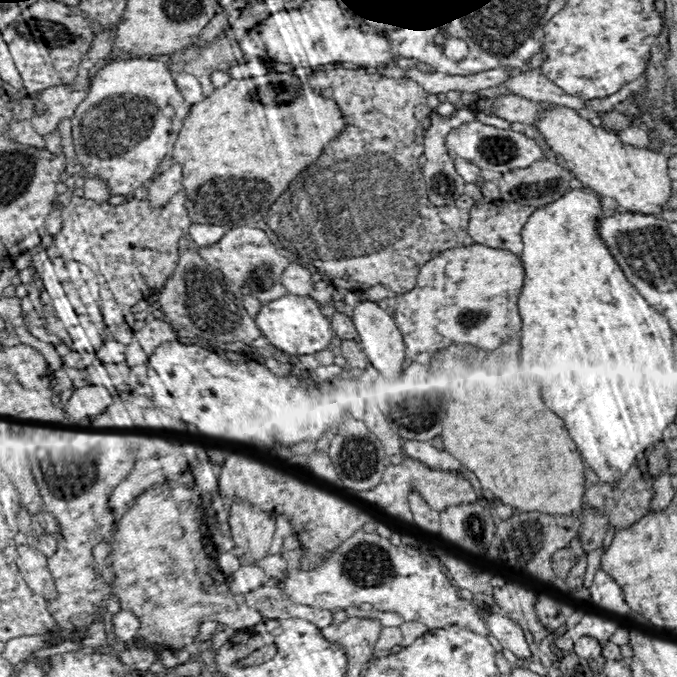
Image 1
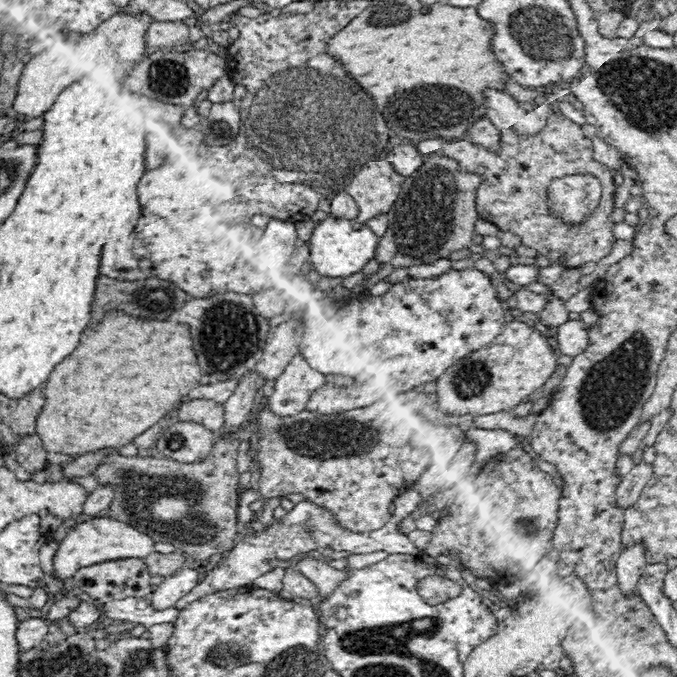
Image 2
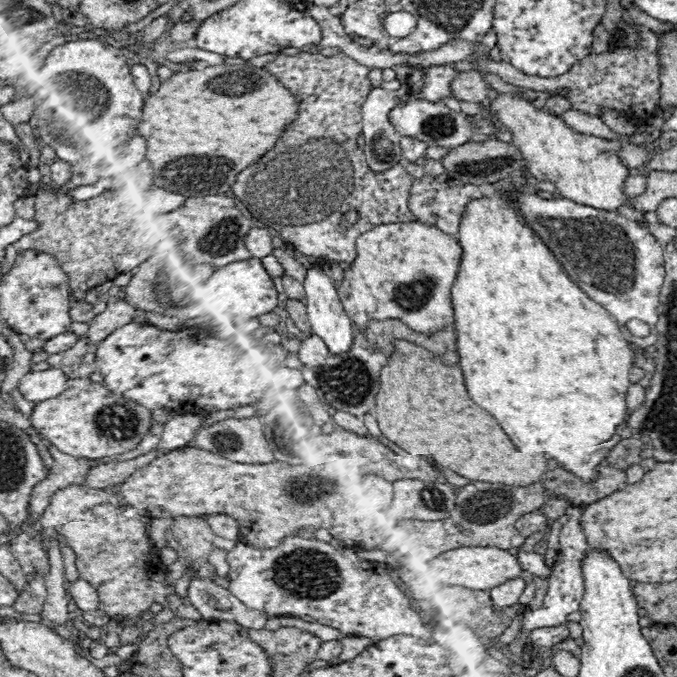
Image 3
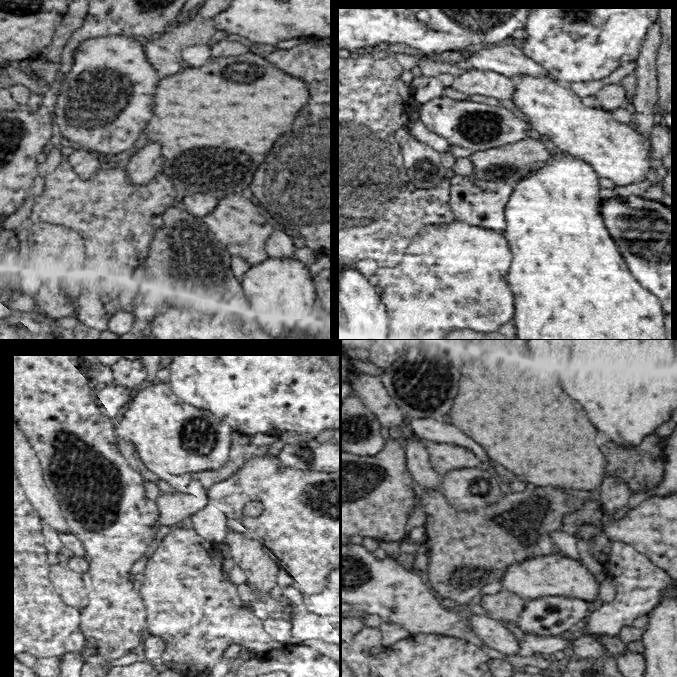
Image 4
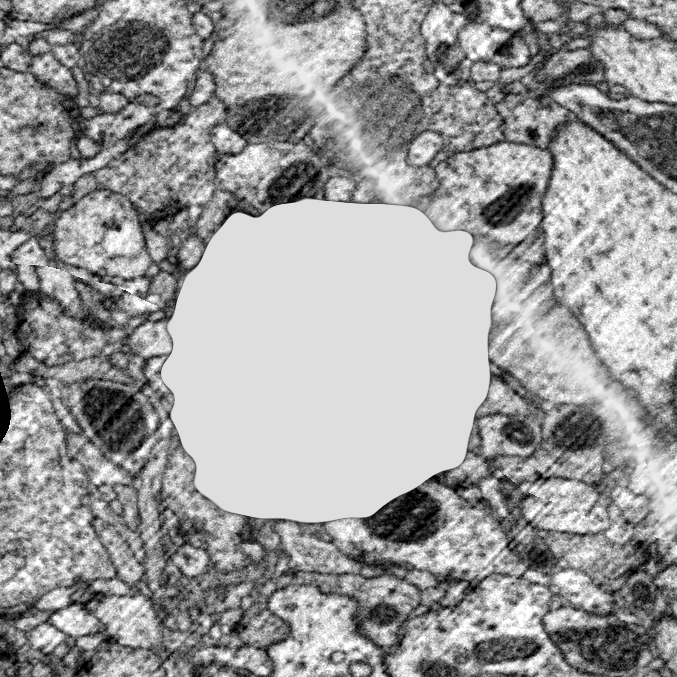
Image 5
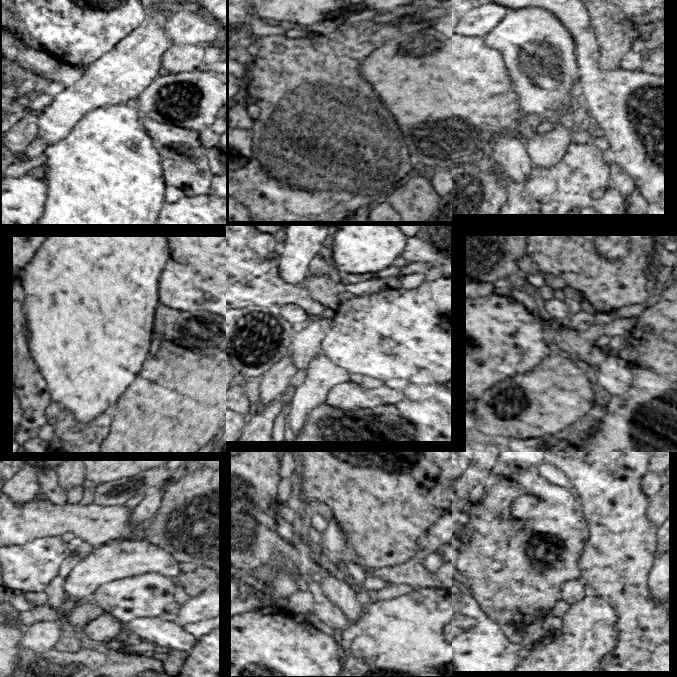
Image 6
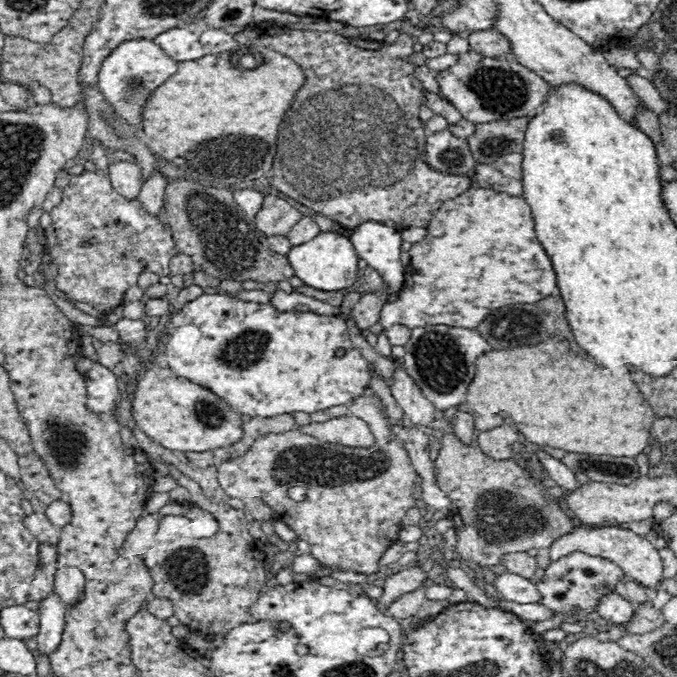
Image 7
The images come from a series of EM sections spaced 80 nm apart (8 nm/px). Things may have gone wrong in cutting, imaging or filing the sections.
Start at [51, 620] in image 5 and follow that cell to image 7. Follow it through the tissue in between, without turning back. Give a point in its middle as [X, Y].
[19, 623]

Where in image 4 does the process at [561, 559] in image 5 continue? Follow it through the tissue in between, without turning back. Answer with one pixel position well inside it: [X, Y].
[506, 607]

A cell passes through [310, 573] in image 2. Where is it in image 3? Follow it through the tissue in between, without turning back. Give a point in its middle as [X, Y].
[292, 650]

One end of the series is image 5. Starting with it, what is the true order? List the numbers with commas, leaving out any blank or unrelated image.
5, 3, 1, 4, 2, 6, 7

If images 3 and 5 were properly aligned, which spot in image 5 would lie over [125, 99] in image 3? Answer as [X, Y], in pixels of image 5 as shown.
[185, 44]

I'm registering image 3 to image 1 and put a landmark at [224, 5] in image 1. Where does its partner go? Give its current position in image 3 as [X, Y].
[170, 0]

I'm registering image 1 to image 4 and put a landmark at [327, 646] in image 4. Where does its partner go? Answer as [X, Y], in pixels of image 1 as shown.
[316, 612]

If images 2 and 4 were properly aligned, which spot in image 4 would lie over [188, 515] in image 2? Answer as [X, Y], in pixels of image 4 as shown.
[468, 556]

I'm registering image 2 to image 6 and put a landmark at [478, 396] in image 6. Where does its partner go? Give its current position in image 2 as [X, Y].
[438, 381]

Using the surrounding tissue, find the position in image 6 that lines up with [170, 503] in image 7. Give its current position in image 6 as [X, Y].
[533, 476]

